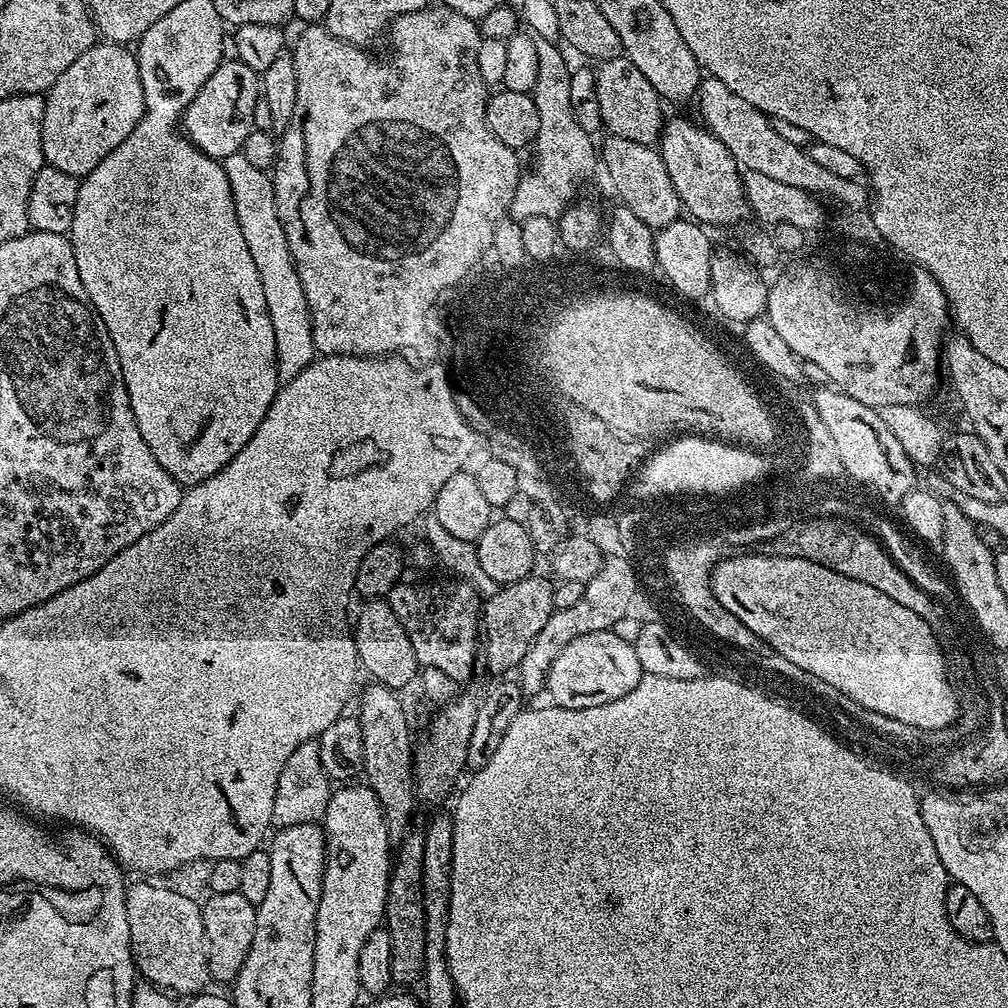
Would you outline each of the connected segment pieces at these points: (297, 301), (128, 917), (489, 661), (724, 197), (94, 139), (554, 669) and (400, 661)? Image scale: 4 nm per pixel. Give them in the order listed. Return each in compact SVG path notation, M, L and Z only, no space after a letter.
M241 150L230 154L222 163L236 203L238 226L242 226L250 258L254 258L254 266L258 266L258 278L262 278L266 310L270 310L270 323L274 325L276 378L283 382L300 374L318 355L312 333L312 315L306 302L306 290L302 290L302 278L298 278L296 263L290 254L284 221L280 219L280 205L274 198L272 177L246 153Z
M144 878L137 880L140 880L137 884L129 883L124 893L124 923L127 938L132 944L132 959L136 962L139 975L147 983L155 984L157 988L163 988L165 992L177 997L191 998L203 993L209 987L210 977L201 905L195 904L186 893L175 892L164 884L147 884Z
M533 574L516 583L503 585L498 591L485 599L482 606L482 658L494 674L502 674L508 668L515 669L526 652L535 635L546 626L550 614L555 612L553 606L553 581Z
M665 119L664 131L658 141L666 174L678 190L683 211L701 225L736 224L749 219L750 209L742 183L742 169L731 156L730 150L718 138L695 120Z
M97 42L48 89L40 123L47 167L66 170L66 174L77 178L88 176L138 126L144 117L144 91L137 53L128 51L132 50L122 44Z
M609 630L582 634L582 638L574 638L574 642L570 642L570 646L554 658L554 666L550 666L546 681L546 692L552 695L550 700L553 705L574 710L601 706L622 698L622 694L630 694L630 690L638 686L646 673L642 662L638 662L635 643L618 633Z
M368 598L363 601L360 613L354 616L354 635L356 637L356 658L361 669L372 675L371 679L393 690L401 690L418 676L418 665L414 646L406 638L402 622L398 622L394 610L390 610L387 599Z

